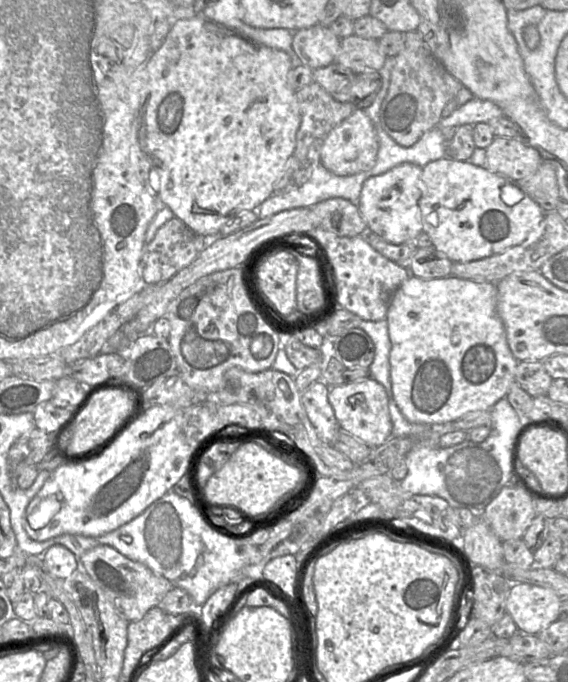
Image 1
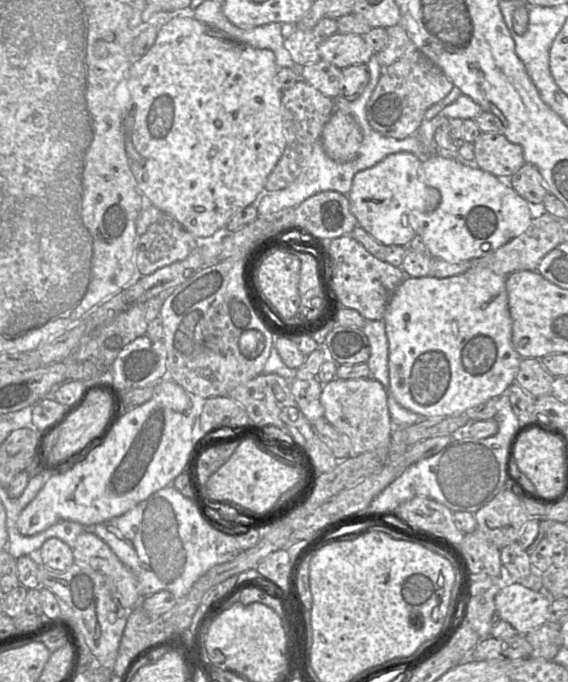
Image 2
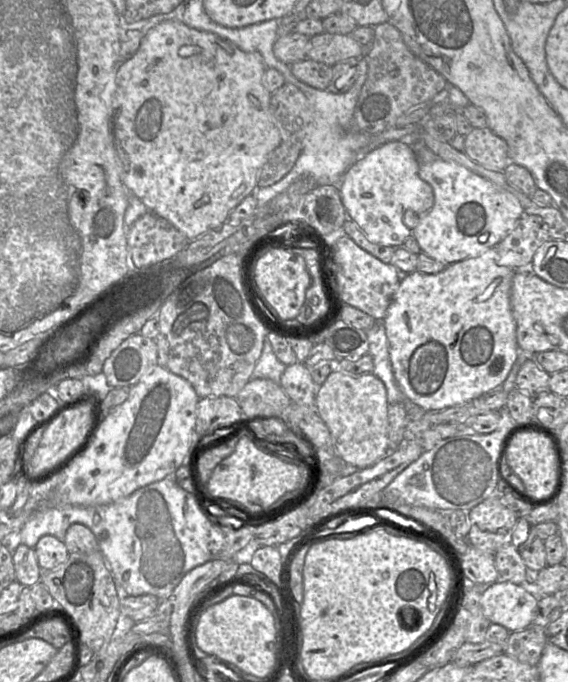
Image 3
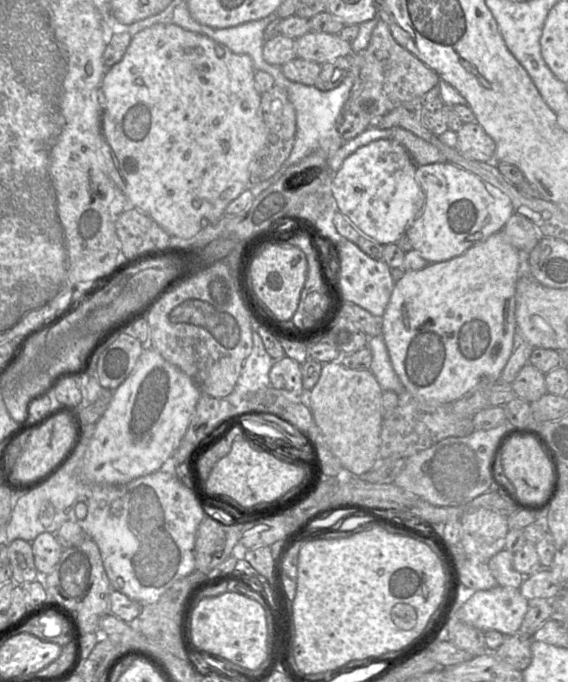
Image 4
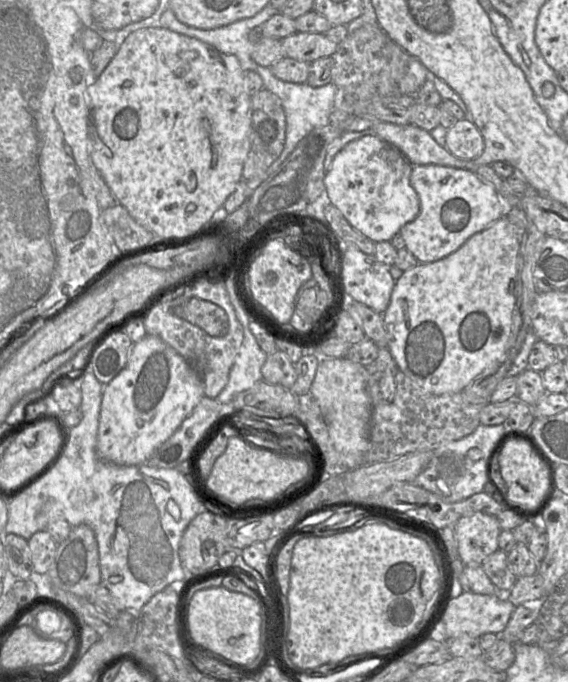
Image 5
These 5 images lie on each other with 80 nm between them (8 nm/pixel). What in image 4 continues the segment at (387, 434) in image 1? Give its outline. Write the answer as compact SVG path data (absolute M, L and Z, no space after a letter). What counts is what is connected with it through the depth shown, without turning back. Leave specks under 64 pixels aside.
M339 362L323 363L318 382L310 391L306 391L306 403L314 421L346 473L362 475L380 462L382 393L370 369L349 369Z

